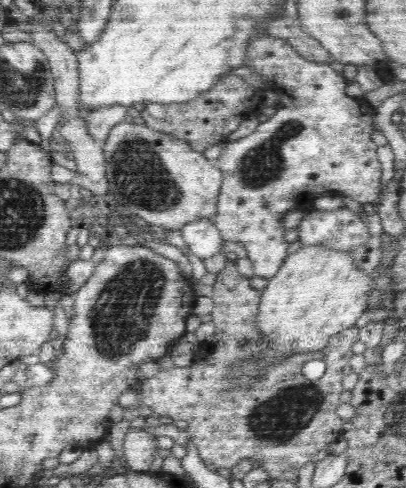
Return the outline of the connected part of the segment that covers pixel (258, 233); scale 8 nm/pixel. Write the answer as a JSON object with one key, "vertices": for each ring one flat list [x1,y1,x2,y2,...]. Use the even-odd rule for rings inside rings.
{"vertices":[[266,33,250,40,243,65,258,71,268,89,282,95,283,104,277,106,275,114,261,122,255,132,246,138,229,142,220,157,212,161,223,175,213,224,224,241,243,244,253,264,254,275,269,280,280,270,288,254,289,243,284,240,283,219,290,208,298,208,298,204,302,204,306,198,326,196,330,190,342,192,342,196,362,205,373,205,380,193,382,170,378,147,370,140,370,132,374,129,373,116,364,114,365,101,346,94,348,80,332,66,310,62,282,38,274,38]]}

